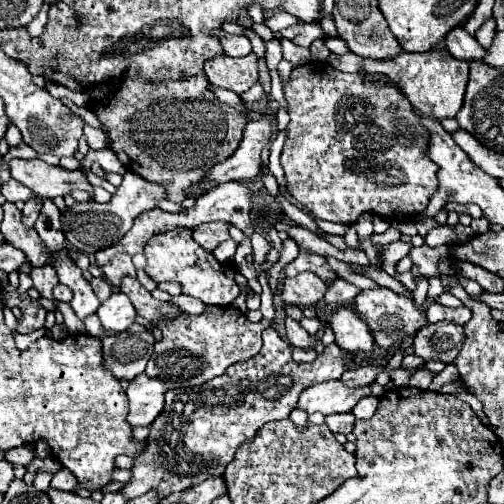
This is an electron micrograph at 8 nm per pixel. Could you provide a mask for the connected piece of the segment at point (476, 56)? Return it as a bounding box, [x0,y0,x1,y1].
[444,24,486,60]

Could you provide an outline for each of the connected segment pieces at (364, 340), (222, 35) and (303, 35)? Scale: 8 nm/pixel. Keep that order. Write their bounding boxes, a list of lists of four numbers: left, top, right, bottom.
[[330,306,372,354],[216,30,252,56],[282,24,324,46]]

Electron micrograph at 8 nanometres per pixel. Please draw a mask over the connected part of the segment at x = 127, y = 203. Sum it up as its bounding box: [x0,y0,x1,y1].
[60,172,166,254]

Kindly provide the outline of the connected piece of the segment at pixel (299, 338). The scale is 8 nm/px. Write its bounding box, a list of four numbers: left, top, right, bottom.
[286,318,316,348]

